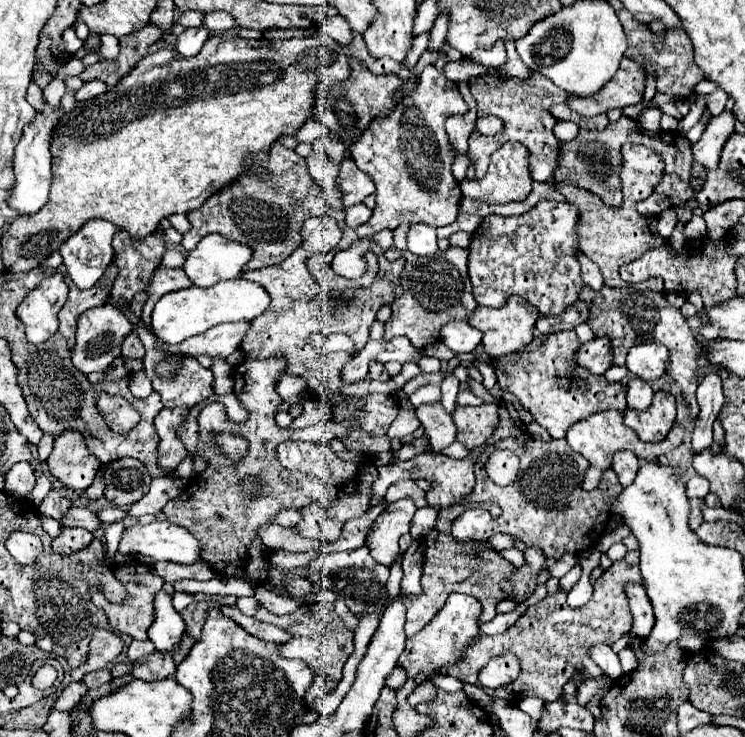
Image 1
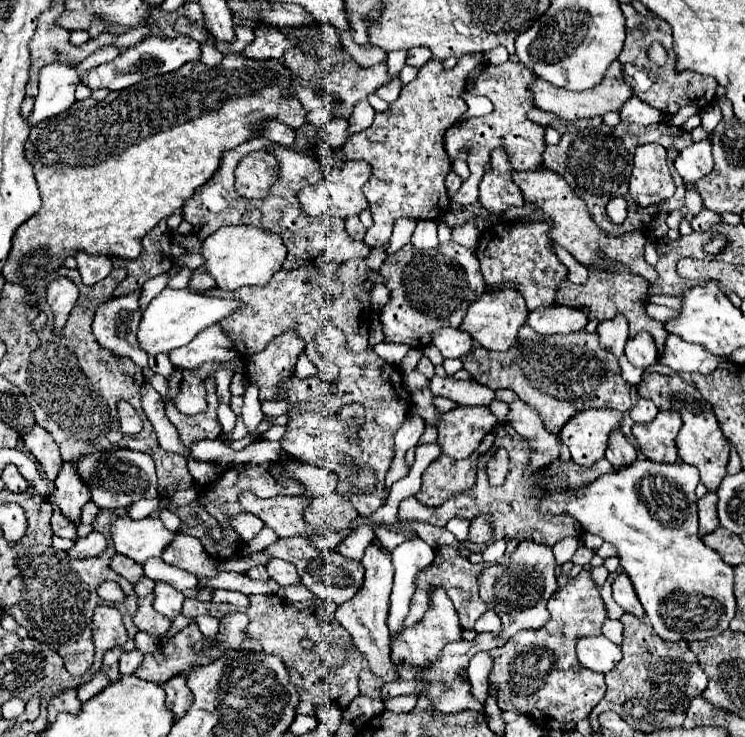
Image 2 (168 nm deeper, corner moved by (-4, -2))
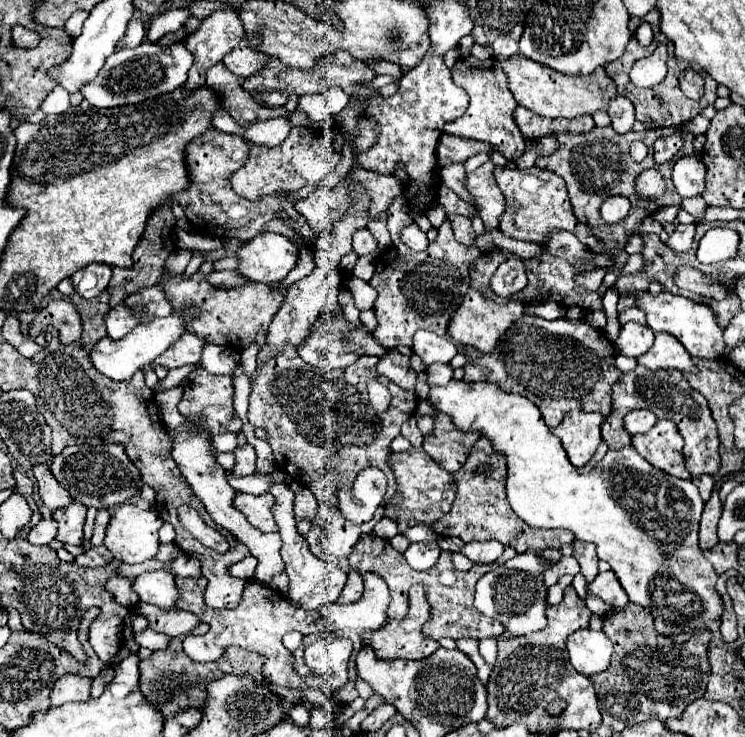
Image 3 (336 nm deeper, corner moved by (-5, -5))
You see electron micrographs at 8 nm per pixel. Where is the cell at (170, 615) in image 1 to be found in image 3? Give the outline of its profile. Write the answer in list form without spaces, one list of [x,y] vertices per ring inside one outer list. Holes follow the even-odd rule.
[[[165,570],[147,572],[147,574],[137,576],[133,580],[133,588],[143,602],[155,604],[161,610],[177,608],[179,588],[175,586],[175,578]]]

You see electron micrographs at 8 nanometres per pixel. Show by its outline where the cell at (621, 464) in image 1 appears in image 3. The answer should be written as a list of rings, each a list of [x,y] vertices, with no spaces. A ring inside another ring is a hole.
[[[637,366],[629,374],[623,374],[619,382],[613,386],[613,412],[607,416],[607,420],[601,426],[603,440],[607,443],[609,449],[620,450],[626,446],[632,445],[629,434],[623,427],[623,417],[633,410],[642,408],[657,408],[655,412],[657,418],[673,418],[679,424],[679,432],[685,440],[683,447],[683,456],[685,468],[693,478],[699,478],[703,474],[715,476],[721,468],[721,456],[719,456],[719,434],[715,420],[711,416],[711,410],[707,406],[707,400],[689,386],[689,382],[683,378],[679,370],[647,370],[645,366]],[[638,392],[643,392],[639,394]],[[679,392],[689,392],[689,396],[679,394]],[[659,400],[659,402],[655,402]]]

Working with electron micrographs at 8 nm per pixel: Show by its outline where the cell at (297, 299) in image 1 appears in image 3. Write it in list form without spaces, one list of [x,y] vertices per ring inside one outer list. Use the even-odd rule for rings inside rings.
[[[201,272],[193,274],[191,278],[181,278],[173,276],[165,282],[165,294],[169,296],[171,304],[175,310],[183,306],[199,306],[201,308],[201,318],[197,318],[193,324],[187,326],[187,332],[203,336],[211,344],[221,344],[229,346],[233,350],[243,350],[251,344],[257,344],[261,348],[267,338],[269,324],[277,310],[281,308],[285,296],[287,296],[287,286],[277,288],[277,284],[243,284],[237,288],[215,288],[211,286]]]

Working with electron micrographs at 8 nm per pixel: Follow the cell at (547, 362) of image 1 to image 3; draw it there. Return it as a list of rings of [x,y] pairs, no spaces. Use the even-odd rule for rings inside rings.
[[[525,314],[507,330],[491,354],[481,354],[469,346],[463,352],[469,358],[469,364],[463,368],[463,380],[493,382],[505,392],[529,398],[541,410],[549,428],[559,426],[563,416],[571,410],[601,412],[605,416],[613,410],[611,388],[621,376],[615,368],[617,352],[607,336],[585,320],[543,320]]]

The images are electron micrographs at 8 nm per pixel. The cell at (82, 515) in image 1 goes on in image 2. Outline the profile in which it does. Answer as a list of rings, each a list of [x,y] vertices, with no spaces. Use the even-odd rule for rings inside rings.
[[[58,511],[52,515],[50,525],[52,525],[52,533],[58,537],[68,537],[68,539],[76,537],[74,523],[66,523],[66,519],[62,519],[62,515],[58,515]]]

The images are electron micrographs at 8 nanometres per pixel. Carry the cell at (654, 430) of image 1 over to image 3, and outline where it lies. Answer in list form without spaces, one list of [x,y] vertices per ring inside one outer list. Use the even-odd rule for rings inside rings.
[[[659,420],[649,432],[635,434],[633,448],[655,468],[677,478],[691,478],[683,466],[683,438],[675,422]]]

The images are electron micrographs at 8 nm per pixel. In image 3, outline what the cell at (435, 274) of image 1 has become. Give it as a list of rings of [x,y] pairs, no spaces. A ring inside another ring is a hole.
[[[445,218],[439,236],[425,252],[413,252],[411,248],[403,246],[403,242],[399,242],[399,232],[395,232],[391,248],[377,256],[375,274],[369,280],[379,292],[373,308],[377,316],[377,330],[373,332],[375,340],[385,348],[395,348],[399,344],[411,346],[413,334],[419,328],[445,336],[451,316],[471,288],[469,266],[479,256],[481,252],[477,248],[467,248],[455,240],[449,218]]]

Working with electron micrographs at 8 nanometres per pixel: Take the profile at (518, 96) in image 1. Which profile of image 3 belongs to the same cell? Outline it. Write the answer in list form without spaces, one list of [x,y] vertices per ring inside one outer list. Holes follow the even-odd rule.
[[[467,56],[467,58],[459,58],[451,72],[453,72],[453,82],[457,86],[465,88],[467,94],[471,96],[471,100],[469,100],[467,112],[461,118],[449,122],[443,128],[443,132],[461,136],[461,138],[489,142],[497,152],[501,152],[507,158],[507,164],[513,166],[515,160],[525,154],[527,140],[521,136],[521,130],[515,126],[513,112],[517,108],[517,102],[507,86],[507,78],[505,78],[503,70],[499,70],[499,64],[493,58],[477,60],[473,56]]]

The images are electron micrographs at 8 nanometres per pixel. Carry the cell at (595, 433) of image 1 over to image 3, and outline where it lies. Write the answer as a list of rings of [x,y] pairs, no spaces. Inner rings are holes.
[[[573,410],[567,412],[563,422],[551,430],[561,440],[573,466],[585,466],[593,458],[601,444],[601,422],[605,422],[603,414]]]

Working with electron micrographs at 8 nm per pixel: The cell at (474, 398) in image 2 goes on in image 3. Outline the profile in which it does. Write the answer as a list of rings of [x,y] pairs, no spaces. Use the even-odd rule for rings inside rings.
[[[451,380],[445,386],[433,386],[429,390],[429,402],[439,412],[449,414],[459,430],[467,432],[479,428],[481,436],[489,438],[493,442],[493,448],[507,456],[507,500],[523,522],[533,528],[567,528],[575,534],[577,540],[597,544],[597,556],[609,562],[629,600],[651,610],[655,630],[659,634],[699,634],[707,630],[711,622],[723,616],[723,598],[715,590],[719,576],[701,554],[697,542],[699,528],[675,528],[687,524],[699,526],[703,500],[693,480],[675,478],[661,472],[633,448],[617,450],[619,456],[613,458],[611,466],[593,468],[587,474],[577,474],[577,470],[571,470],[571,462],[563,452],[563,446],[555,442],[559,438],[551,434],[551,430],[543,422],[539,408],[519,394],[503,392],[497,384],[467,384],[463,380]]]

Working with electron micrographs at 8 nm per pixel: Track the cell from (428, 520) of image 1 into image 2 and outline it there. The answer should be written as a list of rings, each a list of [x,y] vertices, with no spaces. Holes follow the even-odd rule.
[[[455,517],[447,523],[447,529],[458,541],[464,543],[468,538],[469,524],[468,520]]]

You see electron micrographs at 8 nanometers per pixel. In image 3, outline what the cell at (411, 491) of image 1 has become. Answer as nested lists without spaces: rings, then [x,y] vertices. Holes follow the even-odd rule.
[[[479,438],[475,446],[471,448],[471,454],[467,458],[467,464],[455,474],[457,482],[457,496],[451,506],[451,510],[439,518],[431,528],[439,536],[459,536],[463,542],[487,542],[487,540],[499,540],[505,546],[515,546],[517,552],[525,550],[545,550],[545,548],[561,548],[563,544],[569,544],[575,540],[575,536],[569,530],[539,530],[539,540],[533,540],[535,530],[527,526],[509,506],[507,494],[505,494],[505,480],[507,480],[507,460],[503,454],[495,454],[491,450],[491,442],[487,438]],[[479,464],[493,464],[493,470],[487,474],[473,474],[473,468]]]

